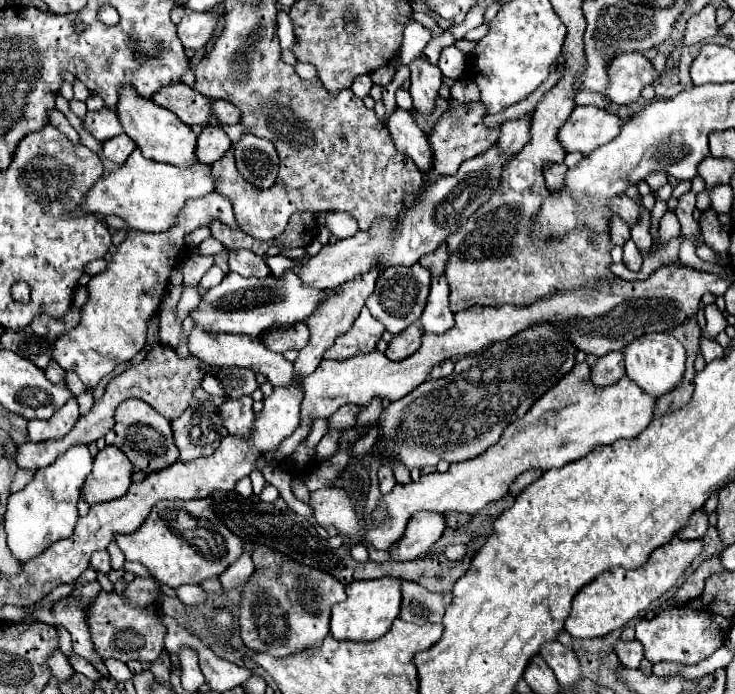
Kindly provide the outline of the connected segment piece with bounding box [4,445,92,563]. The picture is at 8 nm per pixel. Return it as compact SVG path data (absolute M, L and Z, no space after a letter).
M74 445L64 455L58 457L56 463L36 471L34 479L18 493L8 497L6 509L6 541L14 559L24 563L40 555L52 543L66 539L74 533L78 521L76 503L80 499L80 489L92 471L92 455L86 445Z

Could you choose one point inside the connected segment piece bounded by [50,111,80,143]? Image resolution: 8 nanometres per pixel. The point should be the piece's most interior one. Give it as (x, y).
(59, 121)

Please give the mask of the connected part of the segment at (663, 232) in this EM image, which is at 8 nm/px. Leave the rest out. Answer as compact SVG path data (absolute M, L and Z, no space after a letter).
M666 213L660 221L660 229L658 229L658 239L654 241L654 247L652 249L660 249L664 247L670 239L674 237L680 237L680 223L676 219L676 215L672 213Z

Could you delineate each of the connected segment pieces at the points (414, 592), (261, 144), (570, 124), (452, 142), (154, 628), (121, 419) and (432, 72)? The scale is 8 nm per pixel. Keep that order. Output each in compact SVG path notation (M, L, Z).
M404 581L402 583L402 611L400 611L400 619L408 621L408 623L440 623L446 605L450 603L452 595L438 595L428 591L426 587L412 583L412 581Z
M242 135L232 147L236 167L246 181L252 181L260 189L268 189L276 181L280 161L274 143L256 135Z
M596 105L574 107L568 121L562 125L558 139L568 153L580 151L582 155L588 155L596 147L612 141L620 133L622 123L624 121L618 115Z
M450 99L450 111L446 111L438 119L436 127L430 133L430 145L432 145L432 151L434 151L434 167L428 173L428 179L434 179L438 175L454 175L454 171L458 171L462 161L472 159L474 155L480 155L482 151L486 151L488 147L497 142L500 126L488 127L484 123L486 115L488 115L488 111L482 107L480 101L460 105L458 101Z
M134 577L132 583L126 585L122 593L106 593L100 591L98 597L88 605L88 629L94 641L94 647L102 659L120 659L124 663L128 661L156 661L160 653L164 651L164 635L166 627L160 623L162 611L158 607L160 599L160 585L152 577Z
M126 399L116 409L116 425L106 433L106 443L116 445L120 451L126 453L126 457L134 463L136 471L148 469L148 471L160 471L168 467L170 463L178 461L178 449L174 443L174 435L170 429L170 421L156 413L148 403L140 399Z
M416 59L410 63L410 95L414 99L414 111L428 117L436 109L438 89L442 85L442 73L436 65L428 63L426 59Z

